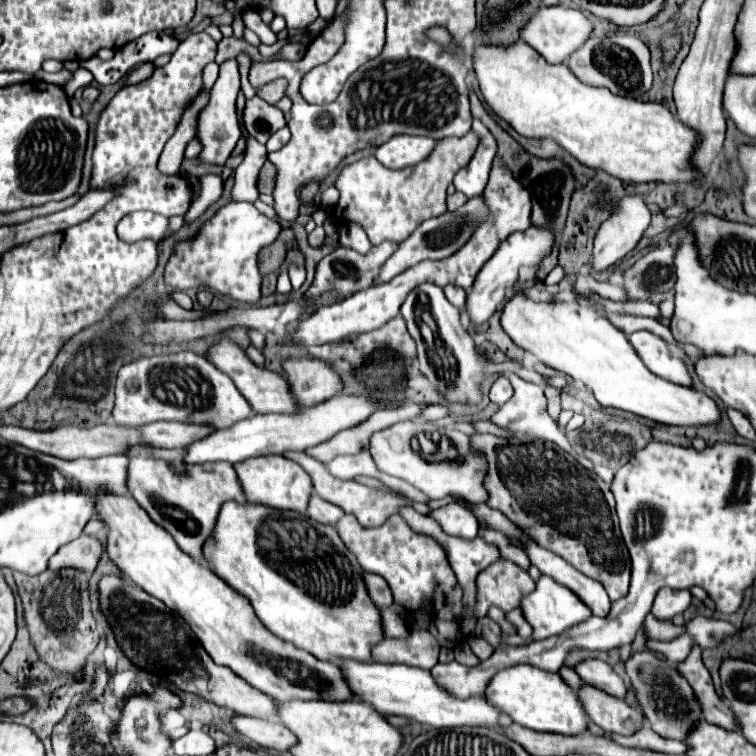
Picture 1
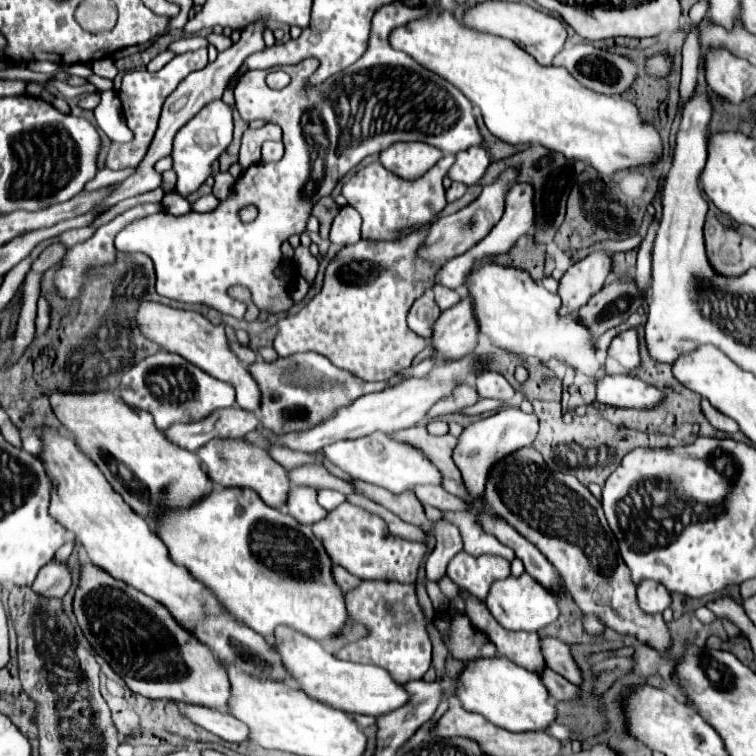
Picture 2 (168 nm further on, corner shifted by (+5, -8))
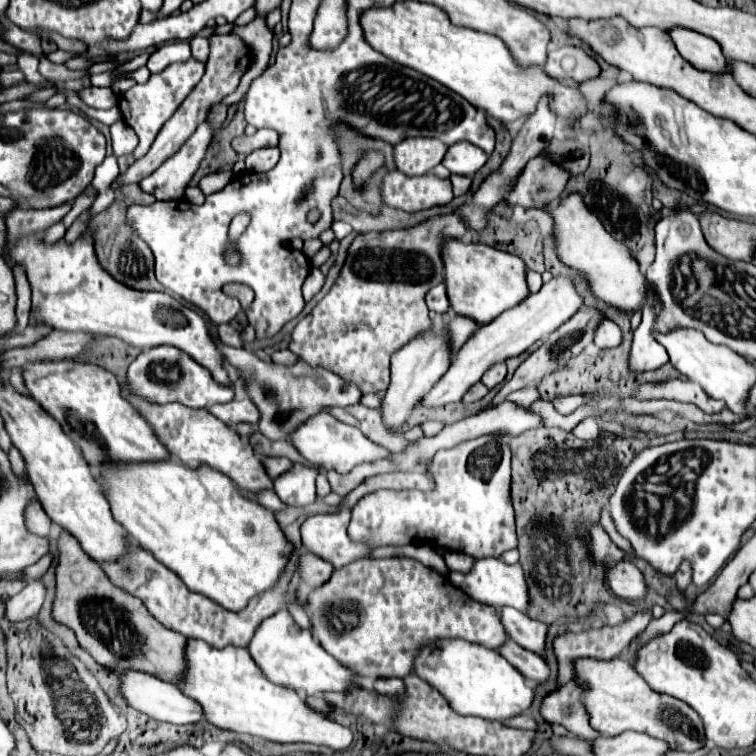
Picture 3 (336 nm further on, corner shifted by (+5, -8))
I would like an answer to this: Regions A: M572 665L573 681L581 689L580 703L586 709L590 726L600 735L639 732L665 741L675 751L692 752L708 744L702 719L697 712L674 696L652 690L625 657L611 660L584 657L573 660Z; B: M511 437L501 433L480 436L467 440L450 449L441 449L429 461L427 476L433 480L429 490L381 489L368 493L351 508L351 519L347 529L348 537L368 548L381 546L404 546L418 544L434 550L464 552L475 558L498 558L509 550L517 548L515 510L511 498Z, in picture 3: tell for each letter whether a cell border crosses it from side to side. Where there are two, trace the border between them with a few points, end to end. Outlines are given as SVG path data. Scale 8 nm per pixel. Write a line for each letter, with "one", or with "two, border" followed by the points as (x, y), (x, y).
A: one
B: one

